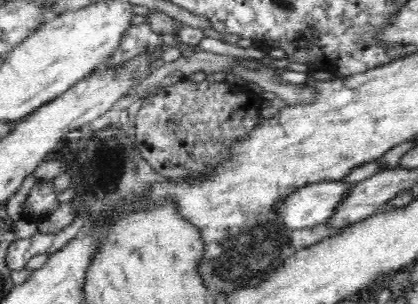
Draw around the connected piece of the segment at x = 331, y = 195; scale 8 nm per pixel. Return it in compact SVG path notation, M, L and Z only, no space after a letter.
M337 180L312 183L296 189L276 203L277 217L291 230L324 224L334 214L335 208L342 202L344 195L350 190L351 186L350 183Z

